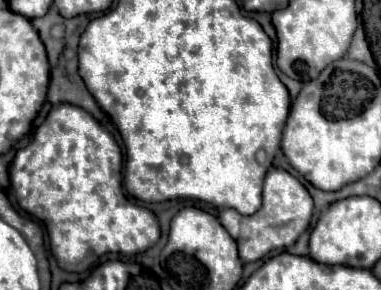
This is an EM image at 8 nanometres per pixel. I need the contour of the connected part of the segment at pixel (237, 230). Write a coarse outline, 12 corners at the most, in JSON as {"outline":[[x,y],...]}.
{"outline":[[282,168],[252,216],[218,214],[242,262],[290,248],[310,226],[312,196]]}

